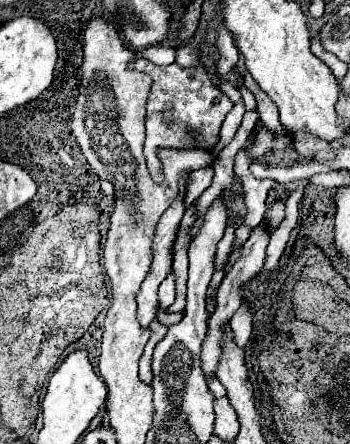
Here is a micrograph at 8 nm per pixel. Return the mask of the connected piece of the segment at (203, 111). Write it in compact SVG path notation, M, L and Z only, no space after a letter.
M137 56L131 62L131 68L143 70L153 78L151 96L147 102L147 116L145 116L145 158L149 164L149 172L153 174L153 180L163 182L163 168L161 160L157 156L157 150L161 148L173 148L173 150L191 150L200 148L208 150L219 142L219 130L227 116L227 112L233 108L233 102L229 96L225 96L209 78L205 66L197 68L183 68L177 62L169 66L155 66L147 58Z

